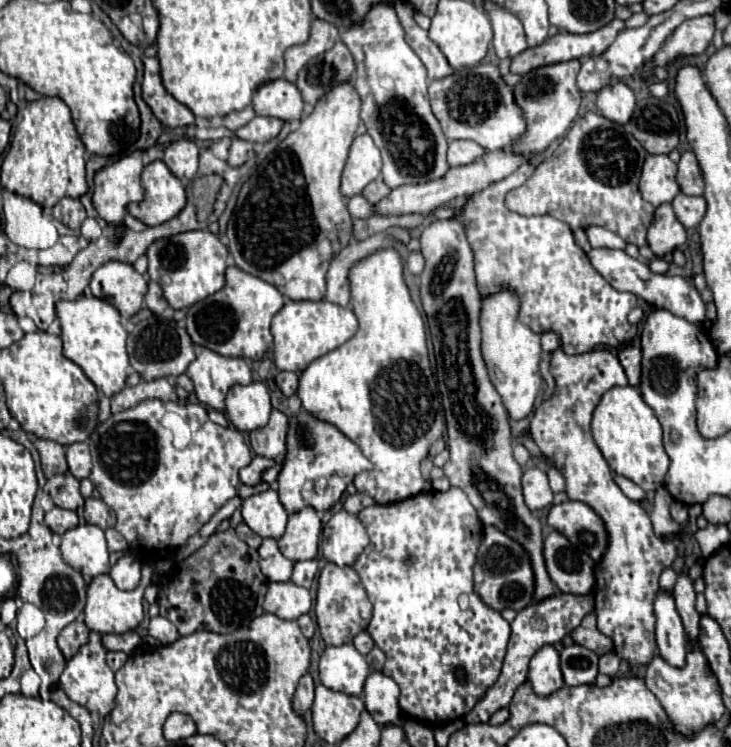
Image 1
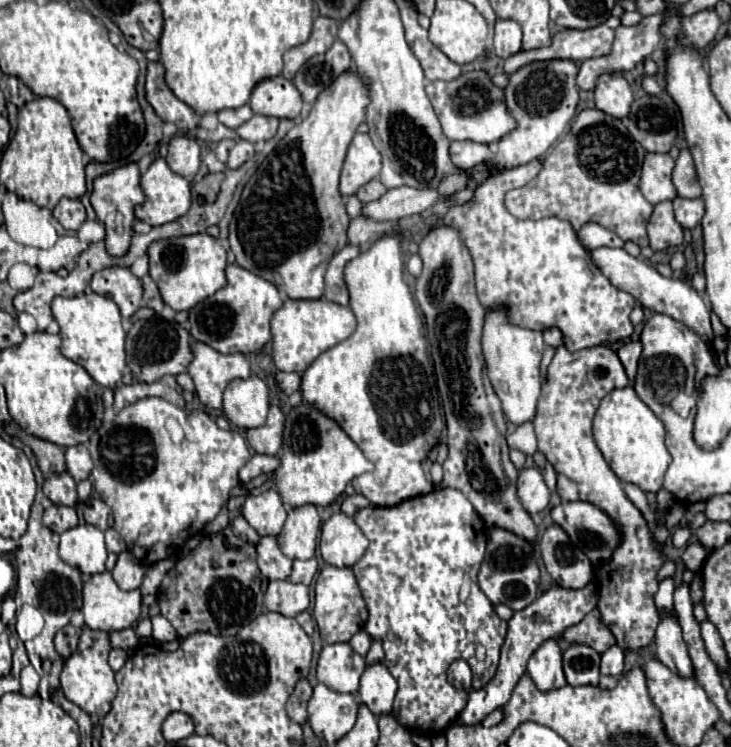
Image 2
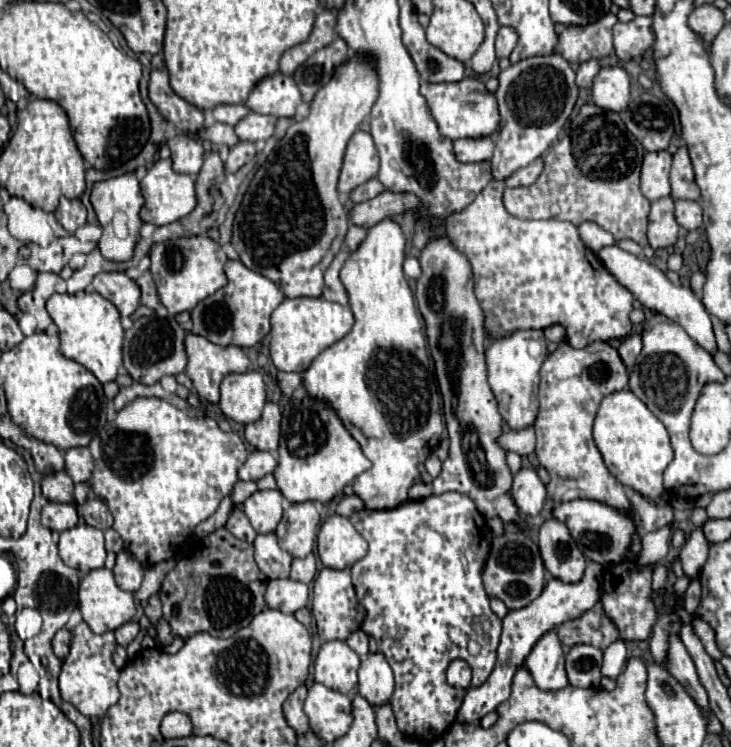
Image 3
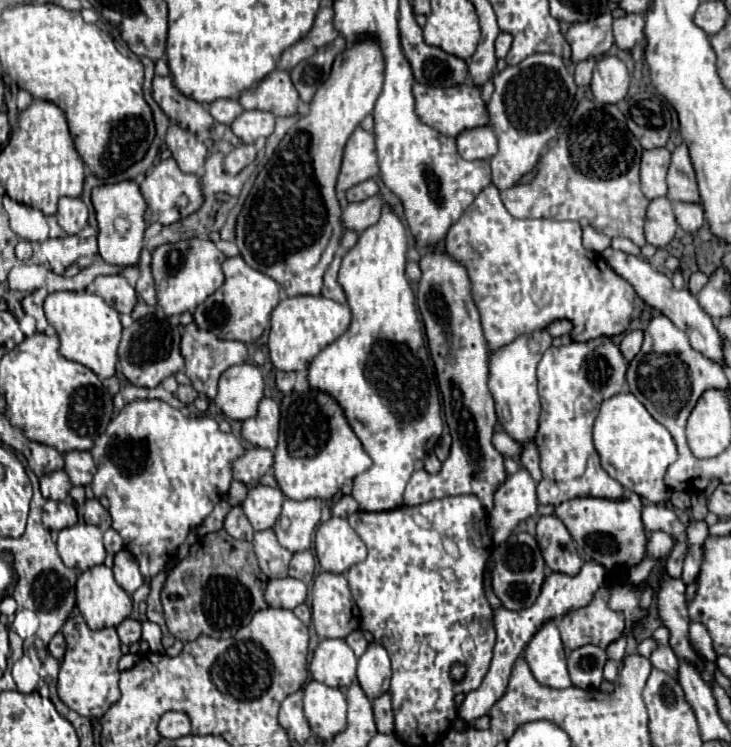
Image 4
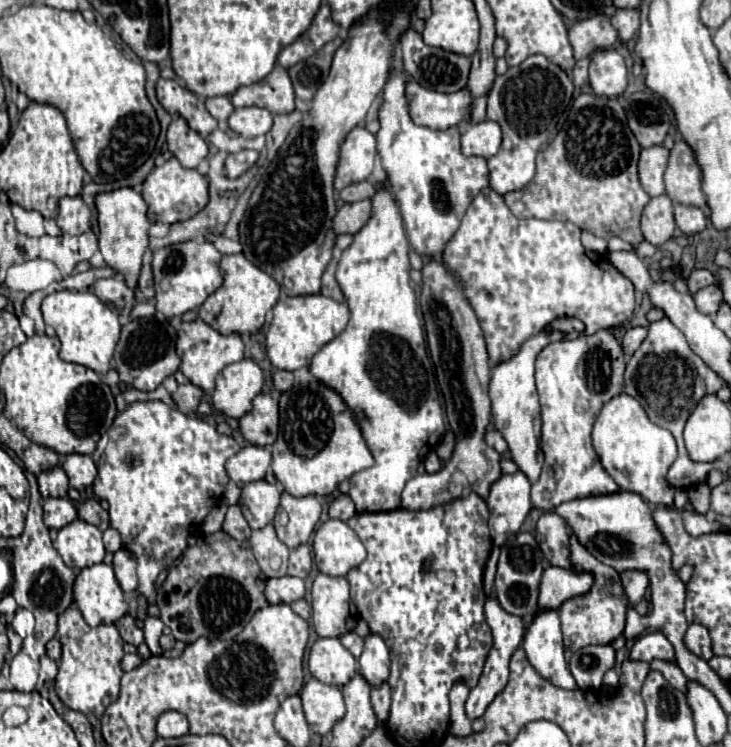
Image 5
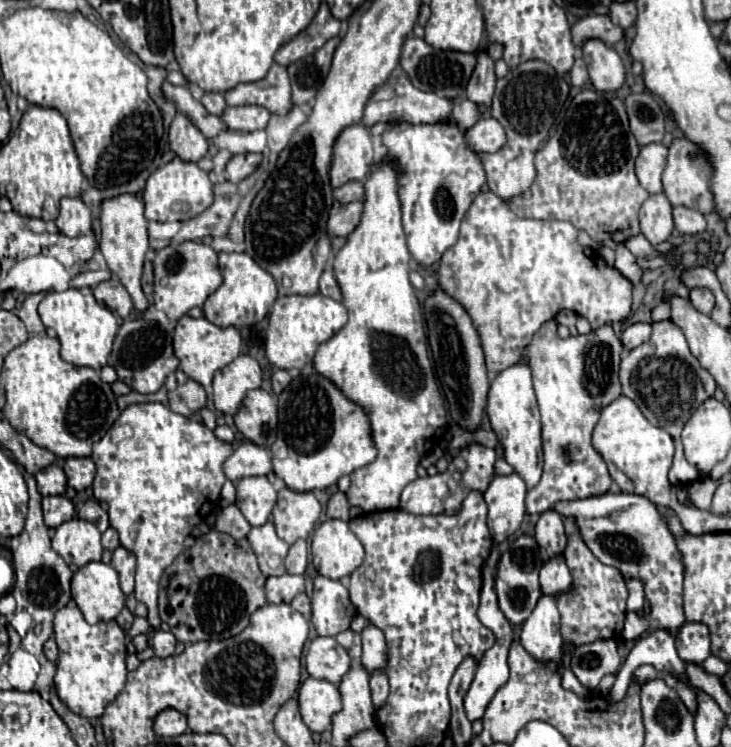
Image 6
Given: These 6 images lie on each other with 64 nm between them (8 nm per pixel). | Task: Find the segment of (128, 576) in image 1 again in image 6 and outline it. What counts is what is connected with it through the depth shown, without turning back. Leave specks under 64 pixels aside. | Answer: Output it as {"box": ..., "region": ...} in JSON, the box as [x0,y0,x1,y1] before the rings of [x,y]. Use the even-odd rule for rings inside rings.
{"box":[112,548,136,594],"region":[[[116,548],[112,556],[112,566],[120,574],[120,588],[124,594],[134,590],[134,572],[136,572],[136,556],[126,548]]]}

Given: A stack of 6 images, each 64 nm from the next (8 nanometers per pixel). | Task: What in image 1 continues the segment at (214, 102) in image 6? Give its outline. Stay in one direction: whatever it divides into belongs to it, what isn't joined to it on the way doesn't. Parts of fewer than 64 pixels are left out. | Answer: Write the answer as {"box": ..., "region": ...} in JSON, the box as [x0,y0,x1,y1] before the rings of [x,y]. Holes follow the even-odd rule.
{"box":[222,106,254,130],"region":[[[246,106],[244,110],[238,110],[238,112],[230,112],[222,118],[222,124],[228,128],[228,130],[238,130],[240,126],[248,124],[252,118],[254,118],[254,108],[252,106]]]}

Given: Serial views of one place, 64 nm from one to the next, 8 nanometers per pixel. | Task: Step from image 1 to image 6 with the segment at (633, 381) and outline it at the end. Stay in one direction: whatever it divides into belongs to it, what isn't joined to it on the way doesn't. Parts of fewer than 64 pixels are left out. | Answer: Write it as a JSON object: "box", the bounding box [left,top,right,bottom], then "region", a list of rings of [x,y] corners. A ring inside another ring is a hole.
{"box":[620,322,652,350],"region":[[[636,322],[636,324],[630,324],[622,334],[620,334],[620,340],[624,344],[626,350],[632,350],[636,346],[640,346],[642,342],[646,342],[646,338],[650,336],[652,332],[652,324],[648,322]]]}

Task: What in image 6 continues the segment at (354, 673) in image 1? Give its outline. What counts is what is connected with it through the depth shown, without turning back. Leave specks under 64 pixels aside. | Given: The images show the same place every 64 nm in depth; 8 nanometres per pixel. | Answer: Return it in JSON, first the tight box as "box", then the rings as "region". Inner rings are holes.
{"box":[306,636,352,684],"region":[[[318,636],[310,642],[306,652],[306,670],[310,676],[338,684],[350,666],[352,660],[336,638]]]}

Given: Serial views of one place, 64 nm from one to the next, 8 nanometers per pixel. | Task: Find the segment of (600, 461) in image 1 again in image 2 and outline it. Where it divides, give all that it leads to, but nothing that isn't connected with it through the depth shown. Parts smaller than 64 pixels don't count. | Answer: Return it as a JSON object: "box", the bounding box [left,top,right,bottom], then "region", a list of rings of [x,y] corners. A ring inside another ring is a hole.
{"box":[532,346,664,650],"region":[[[558,346],[546,370],[546,382],[542,384],[542,396],[538,400],[538,412],[532,424],[538,438],[538,452],[546,456],[556,474],[566,476],[558,478],[558,496],[562,500],[592,502],[608,512],[624,532],[622,542],[608,564],[608,572],[596,572],[600,592],[598,610],[602,614],[602,622],[616,636],[616,644],[638,650],[654,640],[654,628],[660,620],[654,606],[654,594],[658,590],[656,572],[664,564],[664,554],[650,540],[652,532],[648,530],[642,512],[626,498],[622,482],[610,470],[592,438],[592,418],[600,400],[608,392],[624,386],[628,386],[628,376],[612,348],[594,346],[570,352],[566,346]]]}

